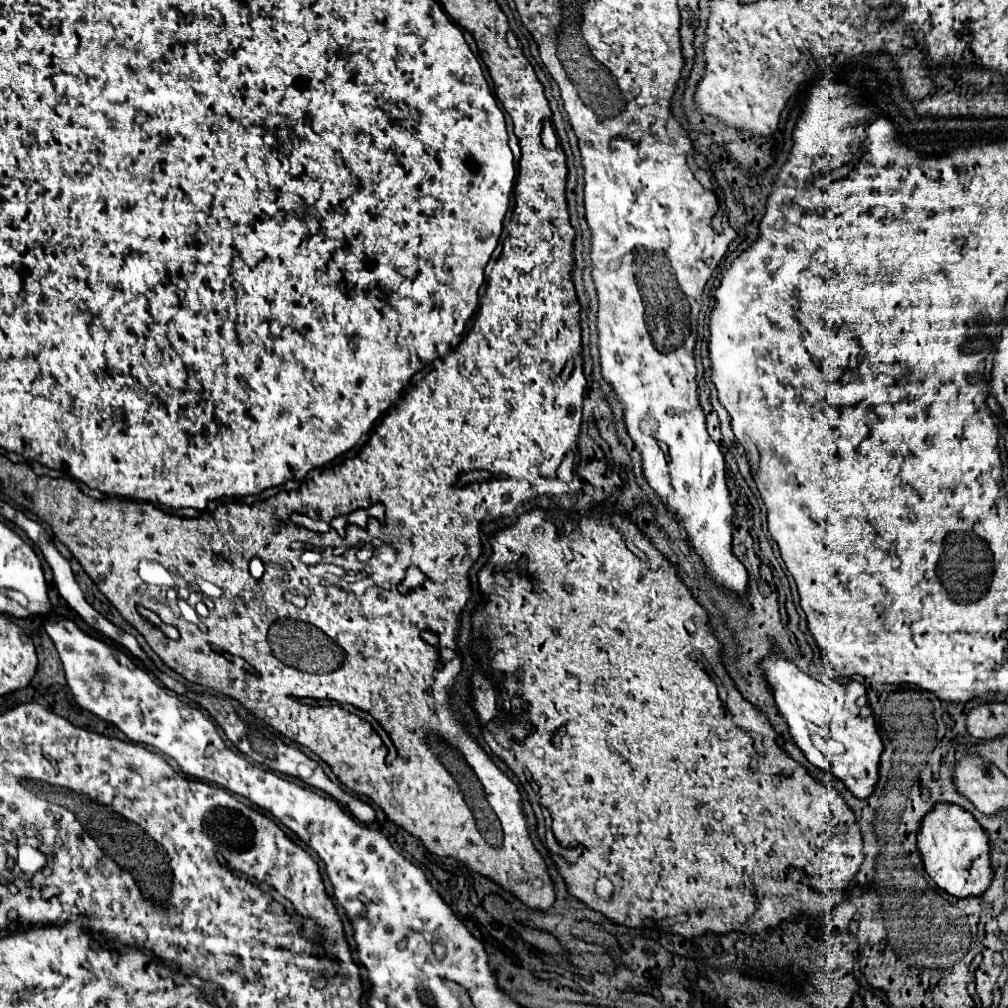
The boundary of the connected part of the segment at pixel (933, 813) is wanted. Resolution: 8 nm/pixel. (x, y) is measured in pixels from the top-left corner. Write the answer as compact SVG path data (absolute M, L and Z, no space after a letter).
M935 803L933 809L923 817L921 827L917 831L917 849L921 853L927 875L941 887L943 891L955 897L981 895L985 887L989 887L989 879L993 875L989 867L989 841L983 827L975 821L975 817L953 803Z

